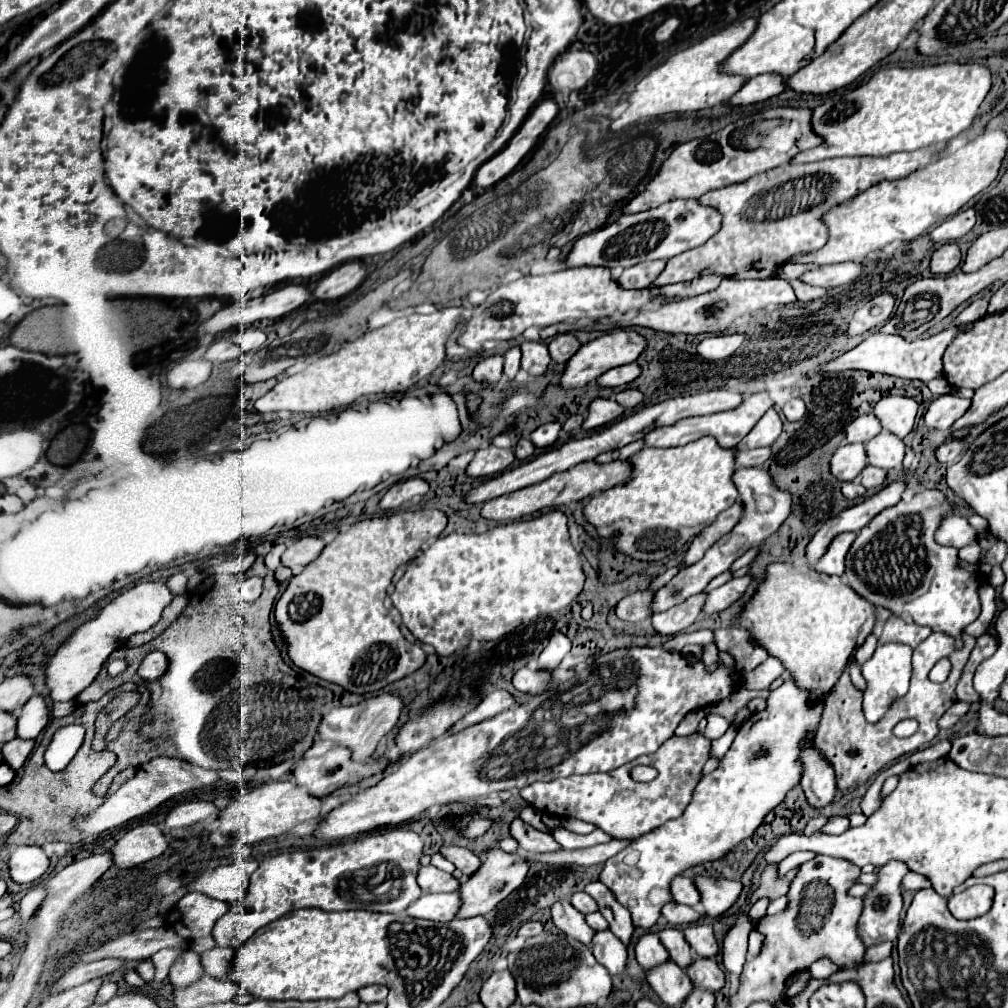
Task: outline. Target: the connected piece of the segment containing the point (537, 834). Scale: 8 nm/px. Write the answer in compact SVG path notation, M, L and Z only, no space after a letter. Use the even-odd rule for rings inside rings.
M515 818L515 820L511 822L509 832L511 832L511 836L519 842L519 848L521 848L521 850L527 850L527 852L555 852L555 850L561 848L561 846L553 840L551 834L541 832L541 830L525 824L521 818Z

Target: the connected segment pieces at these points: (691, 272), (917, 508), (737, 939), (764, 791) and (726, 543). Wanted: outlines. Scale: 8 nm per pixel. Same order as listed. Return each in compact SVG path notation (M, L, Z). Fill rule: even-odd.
M935 146L917 150L915 154L891 154L891 158L831 158L811 164L783 164L745 182L737 182L719 190L711 190L699 198L701 206L711 206L721 214L721 228L707 244L687 250L671 260L653 280L655 286L689 282L705 274L737 276L747 270L767 268L773 276L793 254L821 248L827 242L827 228L819 220L827 208L851 200L859 192L881 180L903 178L909 172L939 158L943 150Z
M923 490L911 502L899 502L883 510L851 544L845 574L849 586L871 604L885 606L897 616L909 616L933 632L945 632L959 640L963 628L981 612L977 598L981 574L969 574L957 568L957 550L935 542L933 534L939 518L947 512L951 512L951 506L939 490ZM851 558L855 558L855 574Z
M750 918L742 919L735 923L722 942L722 964L730 974L727 983L729 995L735 994L739 986L739 977L746 962L748 937L752 929L753 921Z
M785 680L767 698L767 708L763 712L753 714L749 720L745 720L741 724L733 746L723 756L719 768L715 772L703 776L703 780L695 788L695 798L691 800L691 804L683 812L683 816L637 838L629 848L625 848L623 852L619 852L617 856L613 856L605 862L605 868L599 876L599 880L603 884L607 884L609 890L613 890L615 898L631 912L635 926L649 930L659 920L661 906L665 902L673 900L671 892L669 892L669 882L677 874L681 874L685 868L691 868L695 864L723 858L731 848L735 848L739 842L743 842L747 836L751 836L755 832L755 828L763 822L765 814L769 810L773 810L795 784L799 784L799 774L801 774L801 764L797 760L799 758L799 740L805 734L815 734L825 696L819 698L817 704L813 704L813 706L807 702L807 698L809 698L809 694L805 690L799 690L791 680Z
M737 468L733 472L733 484L739 492L737 502L743 504L743 516L741 522L729 532L725 534L719 542L715 542L715 546L711 546L711 550L707 550L707 554L701 558L701 562L697 562L695 566L681 570L673 580L669 580L661 590L655 592L649 608L651 608L651 616L663 610L669 610L677 604L683 604L687 598L699 594L705 590L705 586L719 574L723 574L733 560L737 560L741 554L745 554L751 546L763 542L765 538L769 538L787 518L787 514L791 512L791 496L787 492L781 492L779 488L773 486L771 476L763 470L763 468Z

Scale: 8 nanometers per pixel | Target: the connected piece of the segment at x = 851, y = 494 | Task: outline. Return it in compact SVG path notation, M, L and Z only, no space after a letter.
M853 480L853 482L843 482L843 484L841 484L841 492L843 492L845 498L851 498L851 500L865 496L865 488L863 488L857 480Z

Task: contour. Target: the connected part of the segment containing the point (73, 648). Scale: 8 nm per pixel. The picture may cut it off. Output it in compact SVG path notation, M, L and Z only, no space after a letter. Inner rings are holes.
M143 582L111 600L97 618L79 626L73 636L55 652L47 664L47 688L55 702L67 702L79 696L99 674L101 666L113 650L125 646L129 636L145 632L161 618L163 608L173 600L173 594L163 582Z

